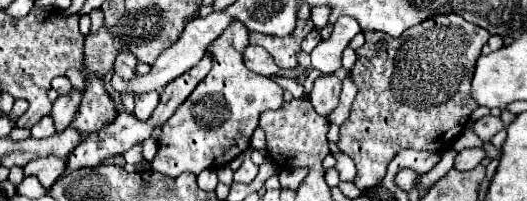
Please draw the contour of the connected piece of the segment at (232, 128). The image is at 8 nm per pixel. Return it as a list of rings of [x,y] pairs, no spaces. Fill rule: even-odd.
[[[233,19],[233,23],[209,47],[209,75],[163,125],[159,151],[151,161],[153,171],[167,177],[177,177],[185,171],[199,175],[203,169],[233,161],[249,147],[249,139],[259,125],[259,115],[267,109],[279,109],[283,105],[283,89],[245,67],[243,51],[247,45],[249,31],[241,21]]]

